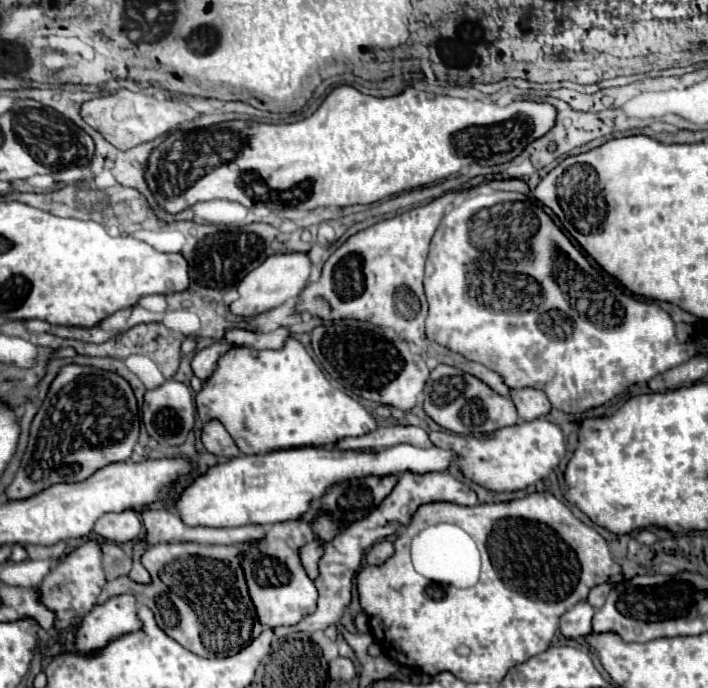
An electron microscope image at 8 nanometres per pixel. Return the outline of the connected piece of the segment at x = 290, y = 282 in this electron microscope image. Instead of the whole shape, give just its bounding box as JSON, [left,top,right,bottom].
[230,252,312,318]

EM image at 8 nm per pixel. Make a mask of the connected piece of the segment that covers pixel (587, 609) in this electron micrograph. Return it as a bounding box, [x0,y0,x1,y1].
[560,602,594,638]

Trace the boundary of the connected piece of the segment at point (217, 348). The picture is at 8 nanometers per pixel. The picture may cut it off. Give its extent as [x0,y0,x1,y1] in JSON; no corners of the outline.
[192,342,230,382]

